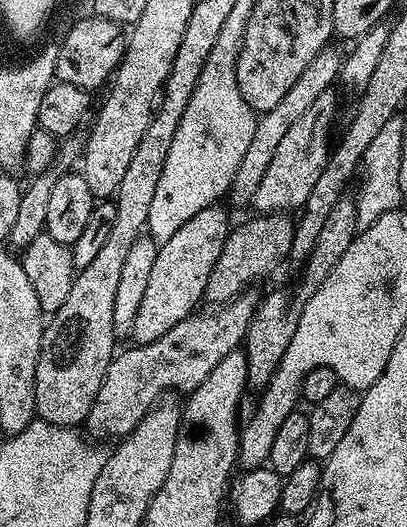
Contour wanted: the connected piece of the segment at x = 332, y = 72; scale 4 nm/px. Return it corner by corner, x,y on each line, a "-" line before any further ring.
335,47
322,49
317,59
313,59
313,63
305,67
297,83
293,83
293,87
281,98
281,103
277,103
277,107
273,107
256,120
253,140
249,143
249,151
245,151
245,159
241,159
241,167
237,167
237,175
231,184
229,201
235,205
245,205
245,207
251,205
253,195
257,195
257,187
261,187
261,179
265,179
265,170
268,169
269,162
273,160
273,154
277,151
277,143
281,143
285,131
289,131
289,127
297,123
301,115
305,115
305,110
316,101
317,95
321,95
321,91
330,89
336,84
334,81
338,79
339,68
342,65
343,57
335,50

